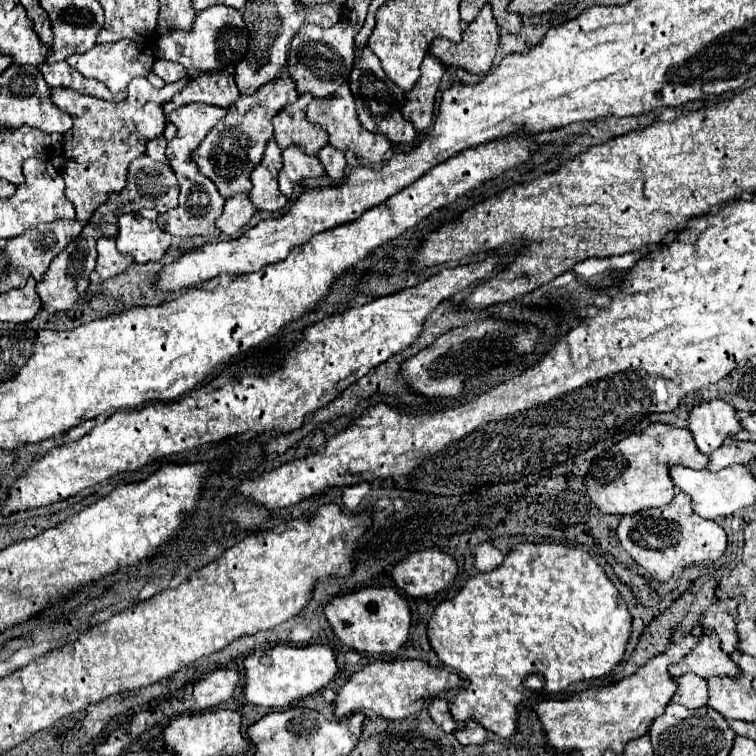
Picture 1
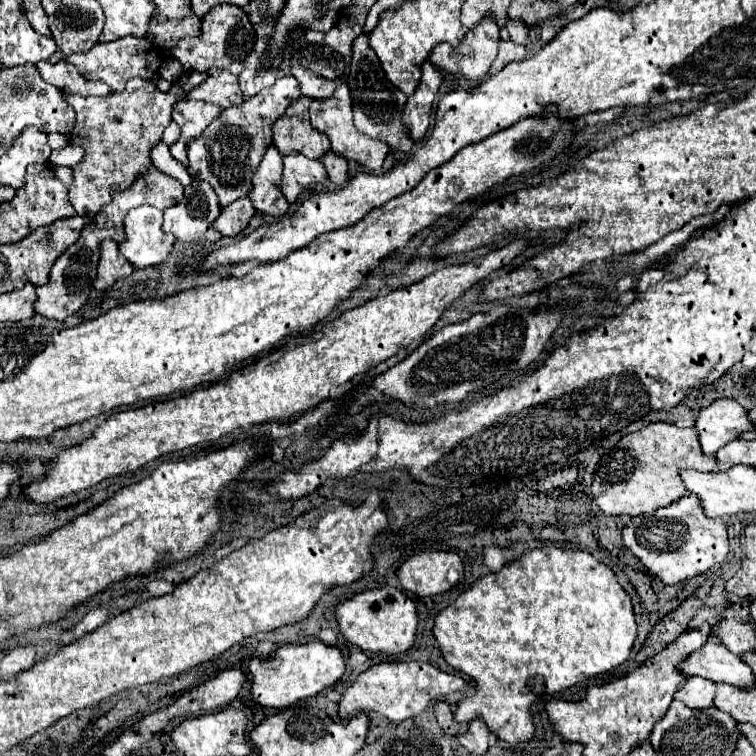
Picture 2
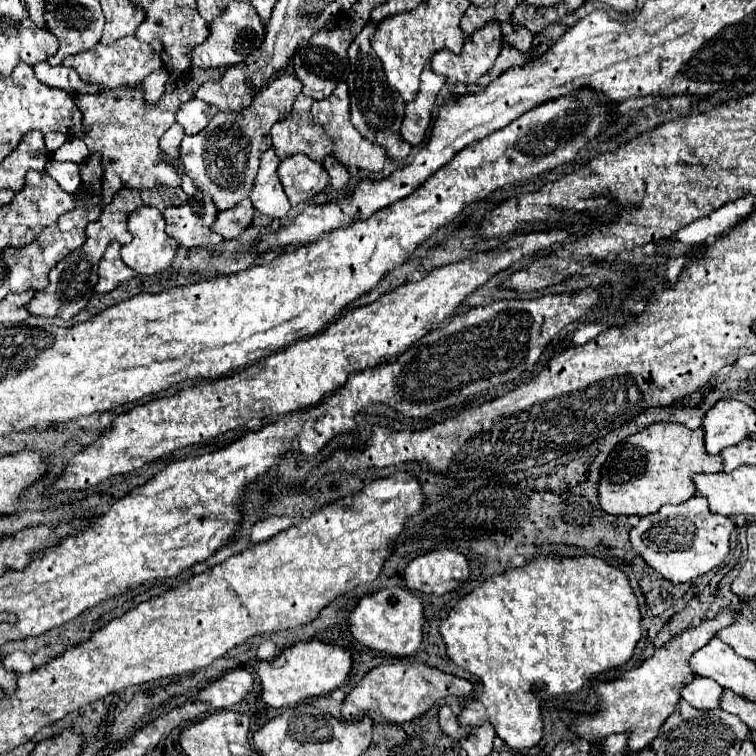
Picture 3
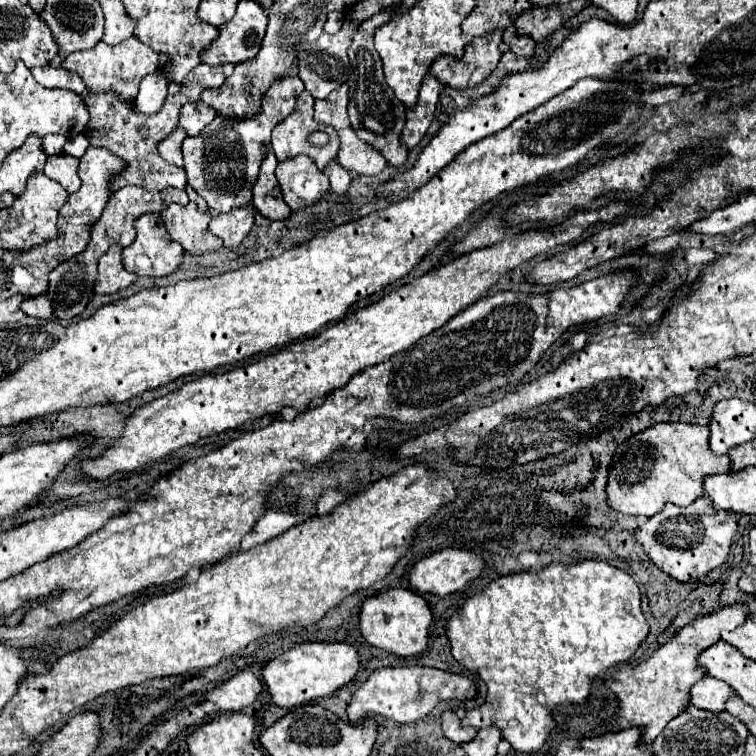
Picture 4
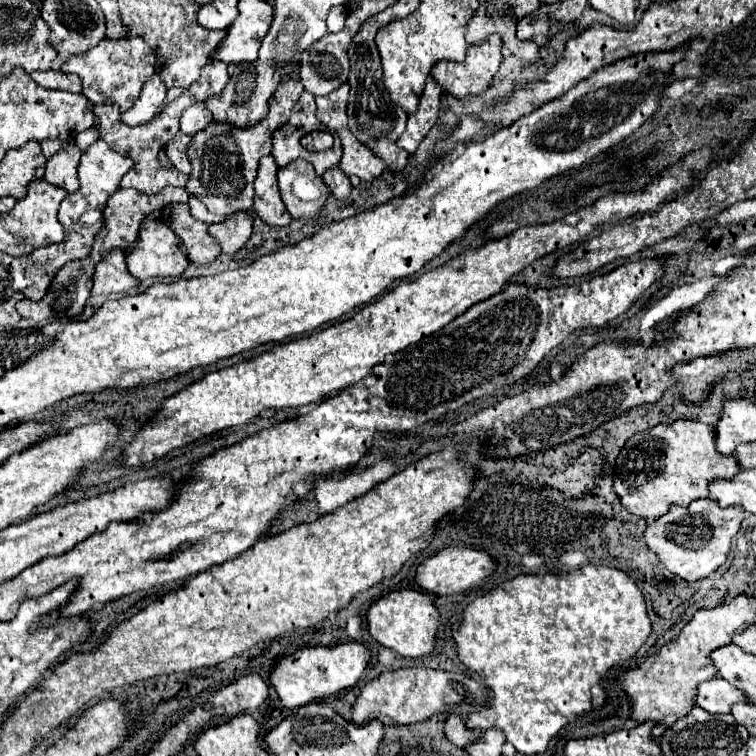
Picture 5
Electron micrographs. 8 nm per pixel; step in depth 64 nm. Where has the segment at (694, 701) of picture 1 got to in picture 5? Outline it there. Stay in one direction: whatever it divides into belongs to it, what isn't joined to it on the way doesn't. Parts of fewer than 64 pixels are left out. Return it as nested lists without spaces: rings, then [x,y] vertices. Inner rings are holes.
[[[712,678],[700,684],[696,694],[696,704],[714,714],[728,714],[730,706],[738,702],[746,702],[746,696],[724,678]]]

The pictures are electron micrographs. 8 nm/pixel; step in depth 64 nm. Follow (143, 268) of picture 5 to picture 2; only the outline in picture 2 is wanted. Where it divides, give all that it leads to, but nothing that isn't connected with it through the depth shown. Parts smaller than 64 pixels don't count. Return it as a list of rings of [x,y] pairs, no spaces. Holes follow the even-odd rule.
[[[140,206],[124,218],[126,238],[118,244],[134,268],[146,268],[164,262],[174,244],[174,236],[162,230],[162,212],[152,206]]]

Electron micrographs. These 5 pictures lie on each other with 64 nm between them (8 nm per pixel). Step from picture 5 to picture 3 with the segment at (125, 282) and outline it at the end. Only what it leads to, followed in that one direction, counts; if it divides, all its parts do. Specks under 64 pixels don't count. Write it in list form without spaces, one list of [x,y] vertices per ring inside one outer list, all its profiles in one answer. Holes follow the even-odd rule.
[[[116,242],[108,244],[108,248],[100,260],[98,276],[100,276],[100,280],[96,284],[98,294],[106,294],[106,292],[114,290],[122,280],[130,280],[136,276],[136,272],[132,272],[132,268],[128,268],[120,260],[120,244],[116,244]]]

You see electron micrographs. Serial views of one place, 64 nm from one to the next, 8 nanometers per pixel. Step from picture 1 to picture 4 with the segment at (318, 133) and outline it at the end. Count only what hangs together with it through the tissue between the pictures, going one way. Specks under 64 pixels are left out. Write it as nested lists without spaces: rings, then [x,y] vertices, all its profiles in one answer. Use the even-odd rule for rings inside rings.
[[[302,92],[296,100],[294,112],[272,130],[272,150],[280,162],[298,154],[306,154],[322,170],[338,154],[338,136],[330,132],[330,142],[322,148],[308,144],[308,136],[316,130],[322,130],[322,126],[312,118],[312,106],[314,98],[308,96],[308,92]]]

